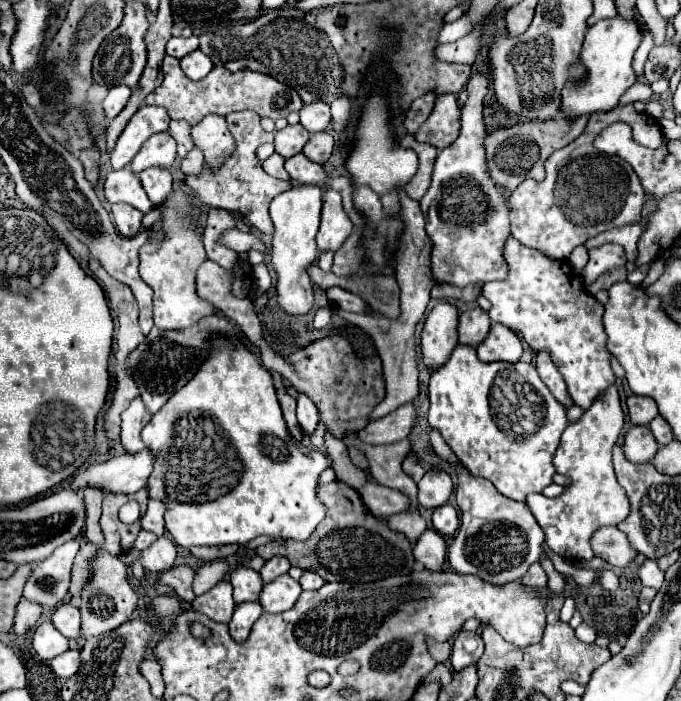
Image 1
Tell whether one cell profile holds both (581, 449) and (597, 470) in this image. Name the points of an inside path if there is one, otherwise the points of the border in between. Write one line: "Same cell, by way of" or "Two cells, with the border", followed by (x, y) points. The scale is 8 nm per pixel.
Same cell, by way of (591, 455)

